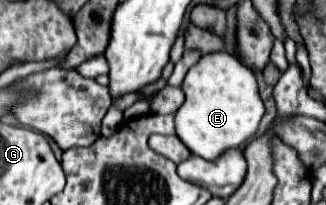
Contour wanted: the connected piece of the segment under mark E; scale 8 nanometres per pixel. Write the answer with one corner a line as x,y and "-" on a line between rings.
222,50
222,52
216,52
216,54
202,56
188,70
188,74
182,82
182,90
186,94
186,100
176,112
176,136
184,142
184,146
188,146
188,150
192,154
212,162
218,156
222,156
226,150
240,148
242,144
246,144
248,140
254,138
254,134
258,130
258,124
264,116
264,102
258,94
258,82
256,82
254,72
250,68
246,68
240,60
236,60
232,54

